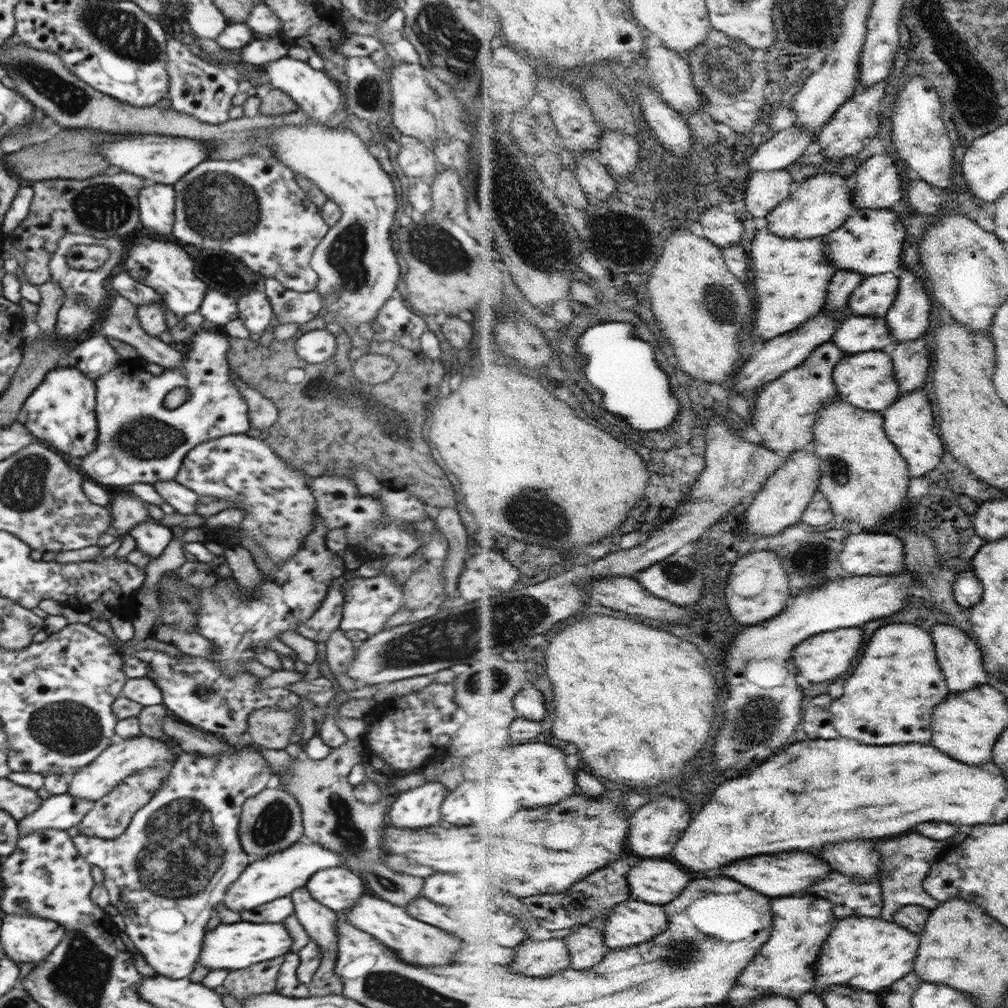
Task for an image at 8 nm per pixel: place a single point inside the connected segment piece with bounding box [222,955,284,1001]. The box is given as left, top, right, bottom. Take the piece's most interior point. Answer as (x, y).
(260, 978)

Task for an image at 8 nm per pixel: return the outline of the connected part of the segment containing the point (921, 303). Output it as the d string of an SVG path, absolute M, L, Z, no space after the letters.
M902 265L897 273L901 278L900 294L887 316L888 321L894 330L894 337L900 342L918 340L928 330L932 300L924 290L922 276L916 276L912 268Z

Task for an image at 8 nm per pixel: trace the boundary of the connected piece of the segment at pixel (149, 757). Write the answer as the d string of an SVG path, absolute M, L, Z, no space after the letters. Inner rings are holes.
M143 735L130 739L116 739L92 763L69 777L70 784L68 784L67 794L76 796L80 800L92 800L95 803L122 784L130 774L142 771L146 767L164 767L164 763L168 763L168 761L176 762L179 750L178 742L171 737L167 741Z

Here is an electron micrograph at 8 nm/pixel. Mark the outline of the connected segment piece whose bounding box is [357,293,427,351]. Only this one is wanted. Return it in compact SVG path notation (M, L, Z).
M395 293L379 309L372 324L358 326L358 333L378 343L391 340L410 350L421 351L420 336L427 325L423 318L411 311L405 300Z

